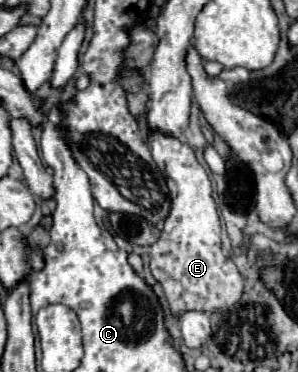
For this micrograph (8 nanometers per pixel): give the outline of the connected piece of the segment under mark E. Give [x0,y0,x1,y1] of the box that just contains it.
[149,133,243,317]

